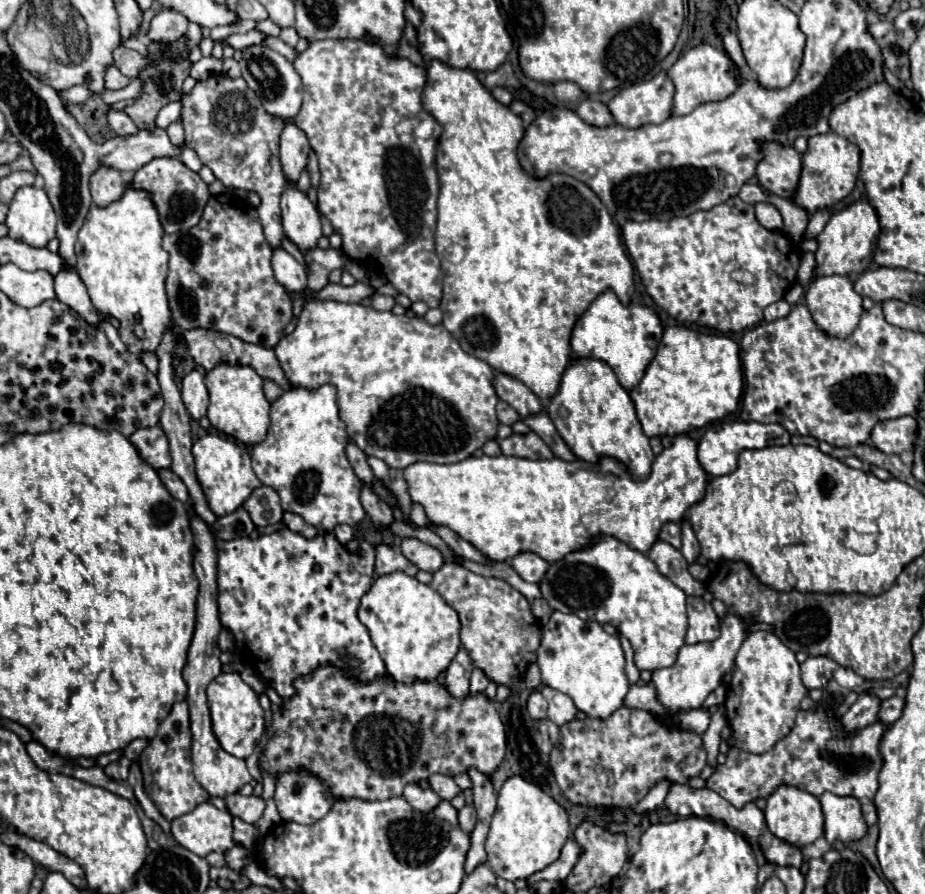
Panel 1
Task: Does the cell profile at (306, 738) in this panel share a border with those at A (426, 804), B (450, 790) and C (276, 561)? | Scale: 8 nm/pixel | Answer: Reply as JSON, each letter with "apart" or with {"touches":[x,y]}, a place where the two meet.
{"A":{"touches":[407,784]},"B":{"touches":[440,773]},"C":{"touches":[340,673]}}

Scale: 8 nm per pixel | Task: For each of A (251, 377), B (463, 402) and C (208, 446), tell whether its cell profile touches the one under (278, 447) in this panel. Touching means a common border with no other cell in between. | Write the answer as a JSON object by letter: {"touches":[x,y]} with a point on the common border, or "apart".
{"A":{"touches":[267,429]},"B":{"touches":[336,401]},"C":{"touches":[253,468]}}

